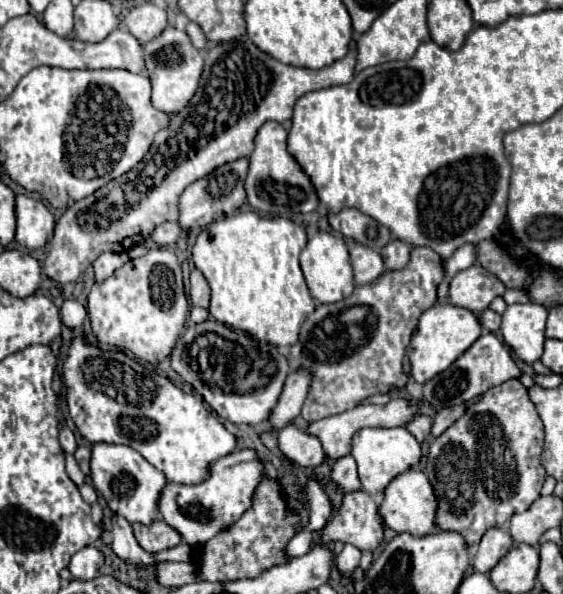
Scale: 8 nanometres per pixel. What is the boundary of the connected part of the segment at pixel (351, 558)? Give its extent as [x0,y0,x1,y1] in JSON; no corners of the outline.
[336,544,360,576]

